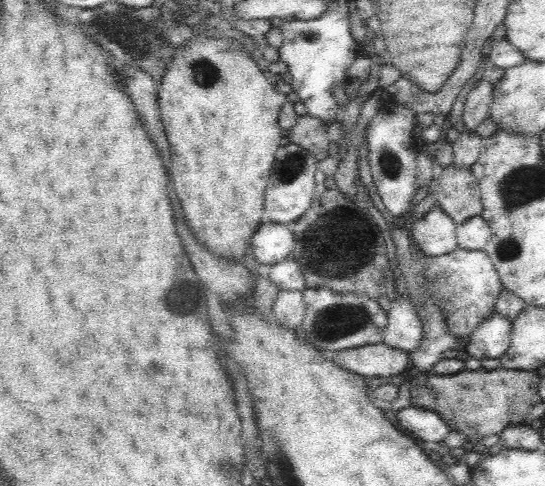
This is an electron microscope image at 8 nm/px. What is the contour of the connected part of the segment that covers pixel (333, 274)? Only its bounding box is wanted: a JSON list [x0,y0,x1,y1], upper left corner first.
[290,188,390,300]

